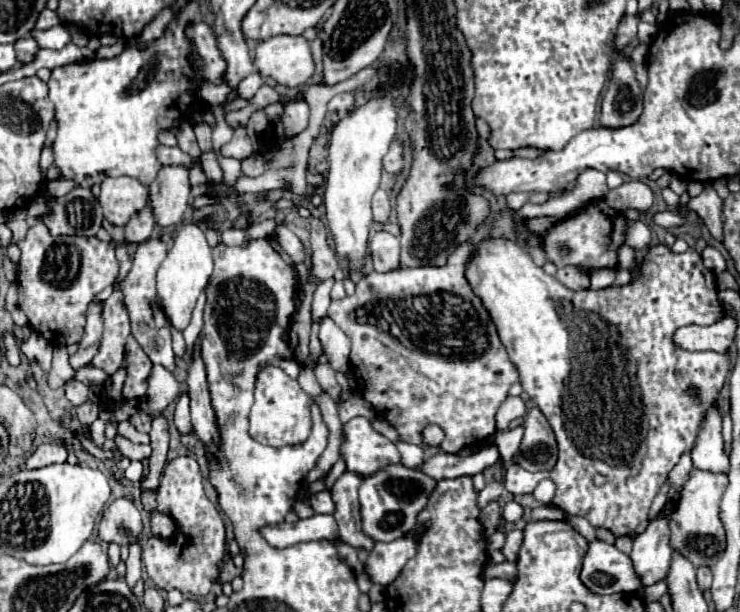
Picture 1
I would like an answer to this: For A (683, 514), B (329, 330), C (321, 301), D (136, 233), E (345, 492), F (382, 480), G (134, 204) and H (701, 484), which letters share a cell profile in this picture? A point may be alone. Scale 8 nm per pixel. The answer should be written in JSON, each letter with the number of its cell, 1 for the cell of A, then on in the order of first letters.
{"A":1,"B":2,"C":3,"D":4,"E":5,"F":6,"G":7,"H":1}

